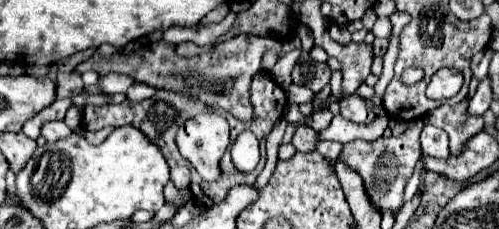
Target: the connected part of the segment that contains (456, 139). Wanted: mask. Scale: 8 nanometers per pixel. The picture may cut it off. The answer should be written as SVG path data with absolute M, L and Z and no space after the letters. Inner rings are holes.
M467 103L459 105L441 105L439 109L431 111L425 121L441 127L449 133L449 157L457 157L457 153L463 153L463 147L475 133L483 131L483 119L481 117L467 117L465 115Z

